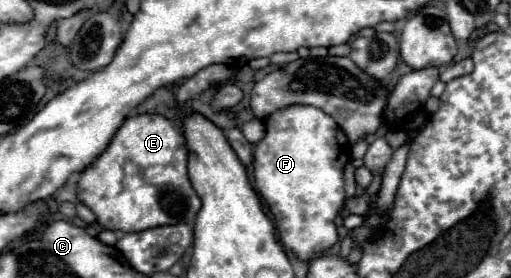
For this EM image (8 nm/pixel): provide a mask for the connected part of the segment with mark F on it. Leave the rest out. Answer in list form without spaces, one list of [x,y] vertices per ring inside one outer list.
[[[288,106],[264,124],[266,136],[254,148],[254,184],[276,220],[284,248],[308,262],[338,242],[334,218],[346,198],[342,170],[350,162],[348,140],[336,120],[314,106]]]

